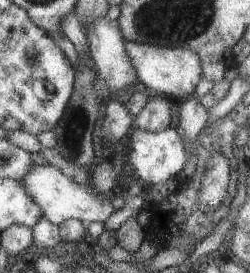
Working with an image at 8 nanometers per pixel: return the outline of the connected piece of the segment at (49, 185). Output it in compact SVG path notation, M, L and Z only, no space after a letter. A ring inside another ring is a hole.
M34 164L34 168L28 174L24 174L24 178L20 178L18 182L24 184L26 192L40 206L42 216L52 222L54 226L59 227L64 220L68 219L81 220L87 226L91 222L106 222L106 219L115 212L111 199L96 194L90 181L87 184L78 184L76 180L68 178L60 169L52 167L50 164Z

